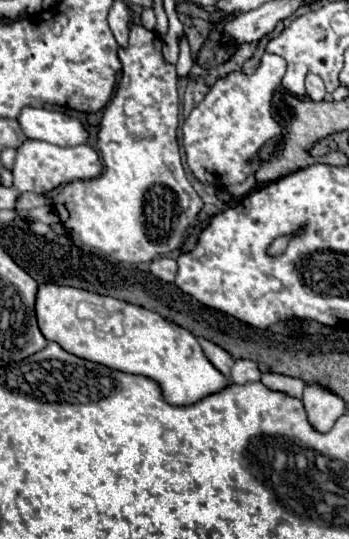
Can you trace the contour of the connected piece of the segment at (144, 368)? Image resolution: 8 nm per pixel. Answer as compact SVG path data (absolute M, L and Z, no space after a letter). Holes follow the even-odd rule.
M41 284L37 290L35 314L37 314L39 330L43 332L43 336L47 340L57 342L63 350L67 350L79 358L103 364L113 370L153 378L155 382L159 382L159 386L163 390L163 398L169 404L187 406L187 404L193 404L193 402L205 398L207 394L219 392L225 386L229 386L227 376L223 376L205 358L197 338L189 330L161 318L153 310L117 300L113 296L99 296L95 292L81 290L81 288L59 286L59 284ZM83 302L91 304L93 308L99 308L103 312L103 318L107 318L107 320L113 316L121 316L121 326L123 326L121 334L99 330L95 320L81 318L79 306Z

